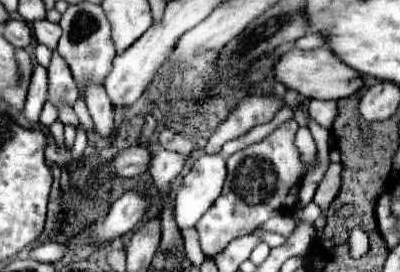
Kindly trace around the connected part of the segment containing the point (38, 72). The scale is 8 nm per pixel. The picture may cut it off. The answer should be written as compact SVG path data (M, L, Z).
M34 66L34 74L30 80L30 88L28 88L28 98L26 98L26 108L24 108L24 116L28 122L38 124L40 120L40 112L42 106L48 98L48 76L46 76L46 68L42 66Z

